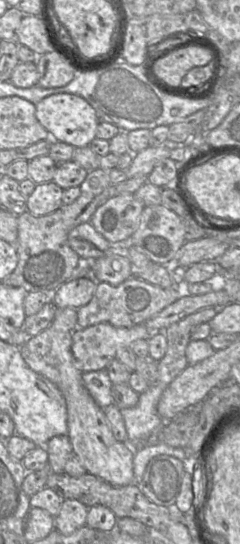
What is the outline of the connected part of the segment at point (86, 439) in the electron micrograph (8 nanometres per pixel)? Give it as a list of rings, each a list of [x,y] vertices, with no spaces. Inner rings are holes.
[[[52,324],[20,346],[21,355],[30,369],[45,376],[62,392],[67,408],[68,437],[87,472],[114,486],[134,483],[134,449],[118,441],[110,428],[104,410],[97,405],[82,380],[82,371],[72,354],[72,332],[55,329]]]

